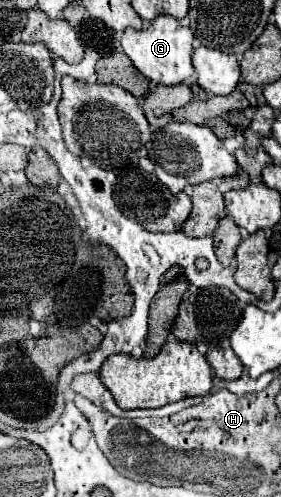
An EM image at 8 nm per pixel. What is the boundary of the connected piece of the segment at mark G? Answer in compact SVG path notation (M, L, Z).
M157 16L157 20L153 20L153 24L149 24L143 30L127 28L121 38L123 52L129 56L133 66L151 84L161 84L161 86L177 86L193 76L195 70L191 64L191 54L193 54L191 44L193 44L193 32L187 26L183 26L179 20L173 20L171 16Z

